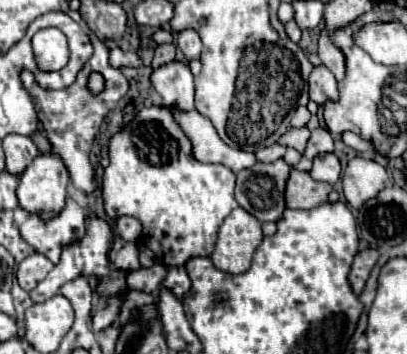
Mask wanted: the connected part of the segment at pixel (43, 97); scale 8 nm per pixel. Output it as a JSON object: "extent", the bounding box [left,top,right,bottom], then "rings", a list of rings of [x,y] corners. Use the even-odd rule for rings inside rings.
{"extent":[26,38,128,194],"rings":[[[94,38],[94,54],[92,58],[84,64],[84,68],[80,70],[76,82],[72,84],[72,88],[64,88],[64,90],[46,90],[42,86],[38,86],[34,80],[26,80],[26,90],[32,96],[34,108],[38,112],[38,120],[42,122],[48,140],[52,144],[52,148],[56,150],[56,154],[64,160],[64,164],[68,166],[70,178],[74,182],[74,186],[84,192],[84,194],[92,194],[98,188],[98,180],[94,176],[94,168],[90,164],[90,146],[94,142],[94,136],[104,120],[104,116],[110,112],[110,108],[114,108],[128,92],[128,80],[124,78],[124,74],[120,70],[114,70],[108,64],[108,48]],[[90,72],[98,72],[104,76],[104,90],[98,94],[92,94],[88,90],[88,78]]]}

